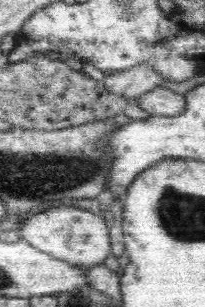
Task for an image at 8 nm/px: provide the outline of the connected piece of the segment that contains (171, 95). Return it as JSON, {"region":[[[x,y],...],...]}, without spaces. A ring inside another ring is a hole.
{"region":[[[167,85],[155,87],[148,94],[140,95],[135,100],[150,116],[174,117],[180,115],[187,107],[184,91],[171,89]]]}

